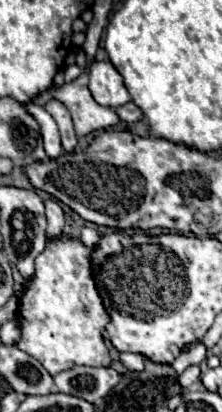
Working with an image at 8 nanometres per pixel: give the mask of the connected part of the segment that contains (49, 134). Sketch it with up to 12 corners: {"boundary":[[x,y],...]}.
{"boundary":[[28,104],[40,124],[44,150],[50,158],[62,152],[60,132],[44,106]]}

